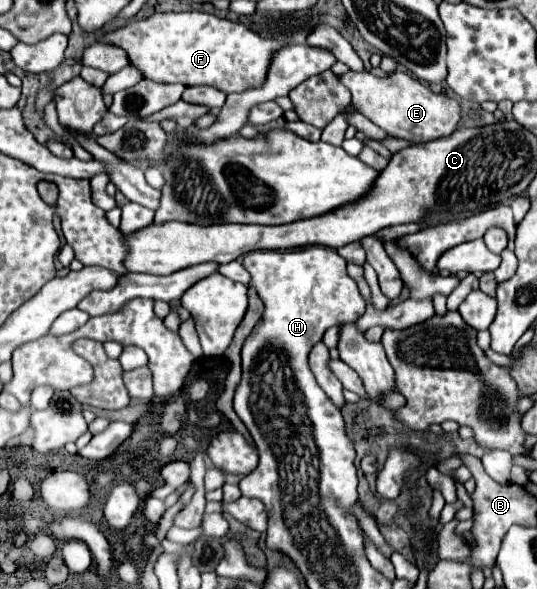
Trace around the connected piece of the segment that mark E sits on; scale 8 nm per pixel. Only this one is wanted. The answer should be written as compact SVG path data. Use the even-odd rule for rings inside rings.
M347 71L339 77L339 81L351 91L351 105L397 139L411 143L429 143L447 137L455 131L461 117L461 109L455 99L433 93L425 83L403 71L395 71L385 77Z

